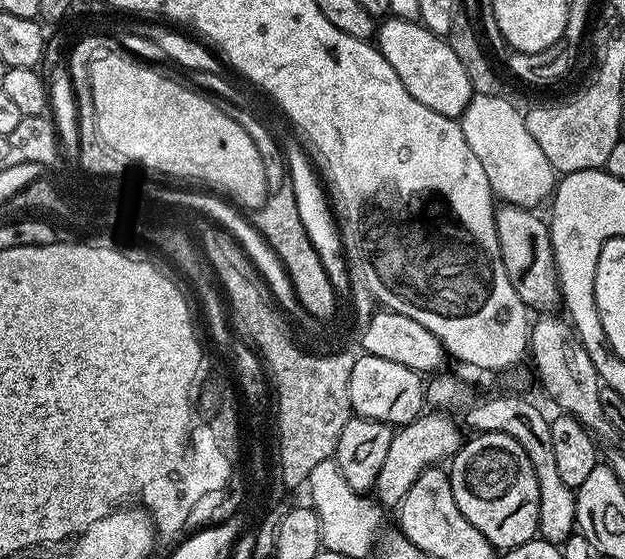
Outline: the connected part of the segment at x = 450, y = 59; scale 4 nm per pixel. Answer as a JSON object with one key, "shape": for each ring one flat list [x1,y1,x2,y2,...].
{"shape":[[386,16,376,26,375,44,383,59,395,67,395,75,403,79,403,87,407,87,407,91,411,91,411,95,415,95,423,107,431,107,431,111,439,115,457,119,475,96,468,71,452,51,448,40,432,33,423,24]]}

